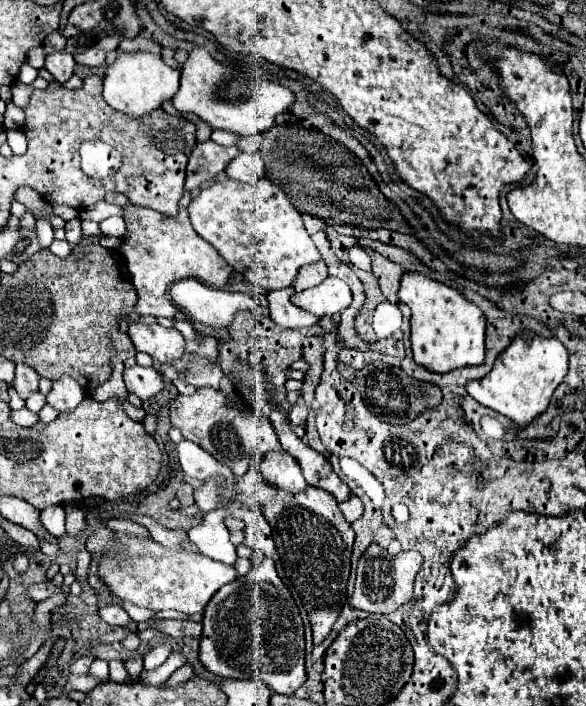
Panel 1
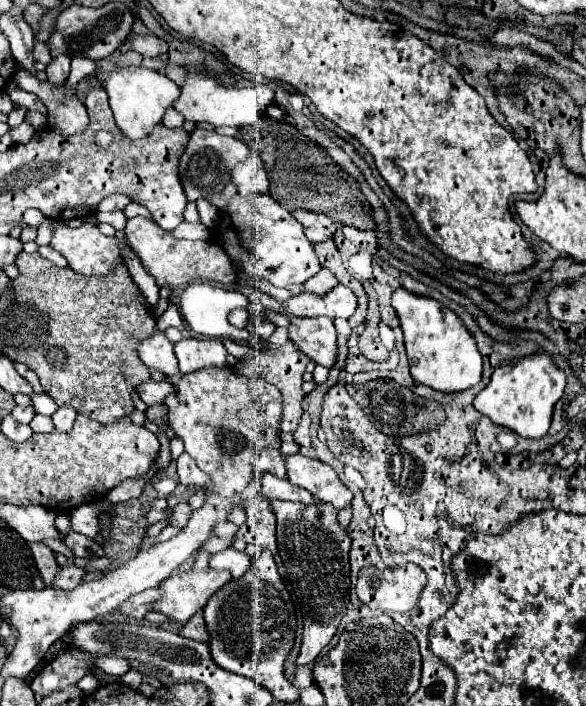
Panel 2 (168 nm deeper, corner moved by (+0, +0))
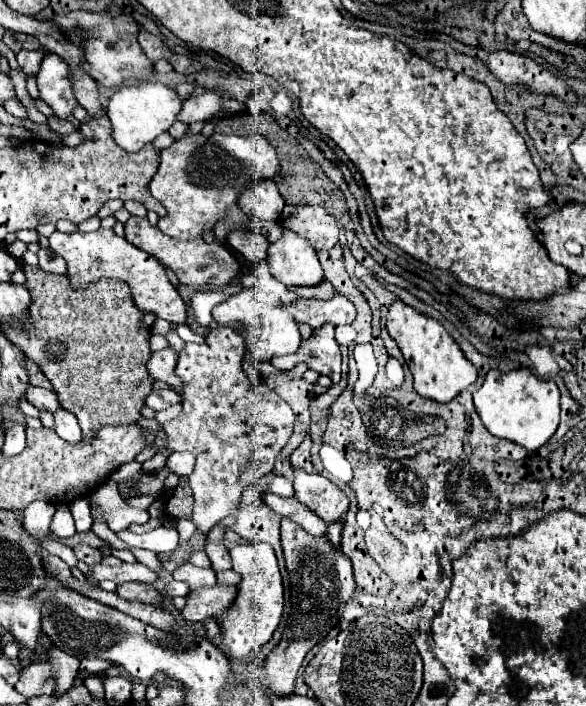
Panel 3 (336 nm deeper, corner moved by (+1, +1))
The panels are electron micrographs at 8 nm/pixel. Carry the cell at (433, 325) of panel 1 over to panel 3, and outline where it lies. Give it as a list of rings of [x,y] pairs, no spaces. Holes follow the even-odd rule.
[[[396,299],[388,309],[386,329],[390,337],[398,343],[412,375],[414,375],[414,389],[438,403],[452,401],[462,389],[470,387],[478,379],[476,367],[466,359],[464,351],[456,343],[454,337],[442,327],[440,321],[418,313],[414,307]]]

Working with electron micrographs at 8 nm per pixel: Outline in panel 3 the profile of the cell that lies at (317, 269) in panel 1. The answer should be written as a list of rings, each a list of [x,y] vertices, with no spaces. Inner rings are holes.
[[[324,279],[322,283],[318,285],[312,285],[312,287],[290,287],[290,291],[300,297],[316,297],[316,299],[330,299],[330,295],[334,293],[334,287],[328,279]]]

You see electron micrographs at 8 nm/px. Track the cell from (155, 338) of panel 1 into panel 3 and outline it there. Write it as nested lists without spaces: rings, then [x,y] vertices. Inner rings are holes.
[[[168,345],[166,349],[154,351],[154,353],[150,355],[150,359],[148,359],[148,363],[146,363],[146,369],[148,369],[148,373],[152,375],[152,379],[164,381],[164,383],[168,383],[170,387],[182,389],[182,383],[180,383],[180,379],[178,379],[176,373],[174,373],[176,361],[178,361],[178,353]]]

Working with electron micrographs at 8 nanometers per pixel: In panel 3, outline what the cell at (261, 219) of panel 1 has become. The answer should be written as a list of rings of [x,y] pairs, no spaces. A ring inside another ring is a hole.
[[[282,229],[282,237],[268,247],[270,271],[284,285],[318,285],[324,273],[314,247],[292,229]]]

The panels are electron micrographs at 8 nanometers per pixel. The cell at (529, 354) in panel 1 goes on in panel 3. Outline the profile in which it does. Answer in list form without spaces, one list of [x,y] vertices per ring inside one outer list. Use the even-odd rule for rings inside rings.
[[[526,367],[508,373],[490,369],[484,385],[474,391],[474,405],[492,435],[510,439],[528,451],[542,447],[554,435],[560,421],[560,393],[556,383],[538,379]]]

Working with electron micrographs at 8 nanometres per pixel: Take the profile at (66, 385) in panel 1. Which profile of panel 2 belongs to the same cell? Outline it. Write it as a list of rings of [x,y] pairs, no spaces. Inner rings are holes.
[[[71,406],[57,408],[57,412],[51,416],[53,418],[53,424],[55,424],[55,430],[57,432],[69,432],[73,428],[75,416],[77,416],[77,412]]]

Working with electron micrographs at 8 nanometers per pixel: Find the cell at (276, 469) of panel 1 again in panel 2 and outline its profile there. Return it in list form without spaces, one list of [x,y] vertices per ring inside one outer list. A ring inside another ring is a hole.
[[[267,472],[261,476],[261,480],[263,480],[263,496],[269,500],[297,500],[297,502],[303,502],[305,506],[317,504],[317,500],[313,500],[309,492],[289,484],[285,478],[279,480]]]

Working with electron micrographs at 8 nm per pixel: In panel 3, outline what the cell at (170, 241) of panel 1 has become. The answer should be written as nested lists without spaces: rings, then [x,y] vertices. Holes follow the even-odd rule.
[[[130,217],[124,225],[124,233],[130,243],[134,243],[138,249],[146,251],[148,255],[156,257],[164,267],[168,267],[176,273],[180,283],[190,285],[190,287],[202,287],[202,285],[224,287],[236,277],[236,273],[240,269],[238,261],[224,245],[220,245],[216,241],[206,243],[202,237],[196,237],[190,241],[180,241],[180,239],[168,237],[158,227],[152,227],[148,223],[148,219],[142,219],[142,217]]]

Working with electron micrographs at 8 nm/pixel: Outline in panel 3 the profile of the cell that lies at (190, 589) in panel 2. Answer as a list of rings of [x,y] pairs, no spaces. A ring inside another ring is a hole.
[[[234,585],[200,587],[186,597],[182,617],[188,621],[204,621],[206,617],[216,617],[232,603],[236,591],[238,589]]]

